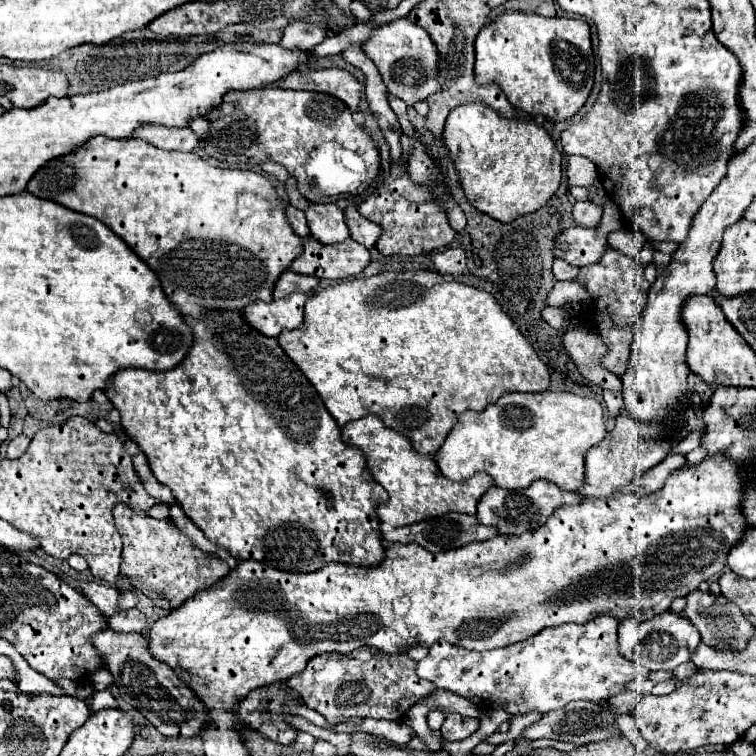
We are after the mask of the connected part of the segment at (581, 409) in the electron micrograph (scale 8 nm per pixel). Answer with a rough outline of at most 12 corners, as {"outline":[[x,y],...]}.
{"outline":[[506,393],[466,411],[436,451],[440,473],[496,487],[584,481],[606,439],[602,405]]}

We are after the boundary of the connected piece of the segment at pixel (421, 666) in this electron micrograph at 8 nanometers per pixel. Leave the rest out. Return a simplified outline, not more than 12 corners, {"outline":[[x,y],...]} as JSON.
{"outline":[[618,619],[494,651],[438,641],[416,673],[476,707],[548,713],[634,679]]}

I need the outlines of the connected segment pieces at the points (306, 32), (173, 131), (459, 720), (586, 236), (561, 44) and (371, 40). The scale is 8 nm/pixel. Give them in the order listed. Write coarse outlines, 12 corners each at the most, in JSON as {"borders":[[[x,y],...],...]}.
{"borders":[[[294,19],[282,35],[284,49],[310,51],[326,37],[322,25]],[[138,127],[130,137],[170,151],[194,151],[190,127]],[[446,715],[442,737],[466,739],[478,731],[478,719]],[[568,227],[552,255],[586,267],[602,257],[608,229]],[[504,11],[476,37],[478,85],[568,121],[594,85],[590,27]],[[406,17],[376,25],[362,51],[406,105],[438,93],[438,55]]]}

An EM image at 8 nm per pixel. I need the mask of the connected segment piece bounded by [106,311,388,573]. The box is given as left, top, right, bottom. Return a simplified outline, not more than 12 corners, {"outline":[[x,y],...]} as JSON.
{"outline":[[240,311],[106,395],[236,559],[384,559],[388,493]]}

